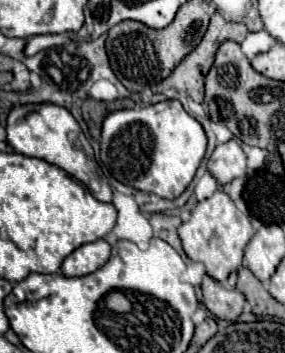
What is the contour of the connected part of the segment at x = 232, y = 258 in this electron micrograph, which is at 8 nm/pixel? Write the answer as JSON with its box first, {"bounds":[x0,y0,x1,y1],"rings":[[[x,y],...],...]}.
{"bounds":[178,192,254,282],"rings":[[[214,192],[210,198],[198,202],[192,212],[192,218],[178,228],[186,256],[192,262],[200,262],[206,268],[206,274],[216,282],[226,282],[228,274],[242,264],[244,248],[254,236],[252,224],[246,214],[242,214],[234,202],[224,192]]]}

